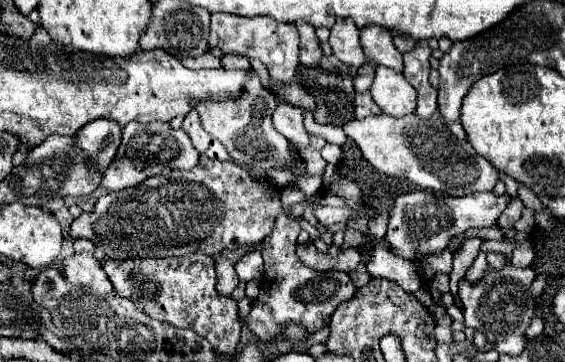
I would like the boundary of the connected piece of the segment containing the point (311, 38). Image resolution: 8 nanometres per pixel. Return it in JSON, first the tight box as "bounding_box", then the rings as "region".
{"bounding_box":[294,21,322,65],"region":[[[296,21],[294,23],[298,33],[300,33],[300,63],[302,65],[318,65],[322,55],[322,49],[318,45],[318,37],[314,33],[314,27],[306,21]]]}

